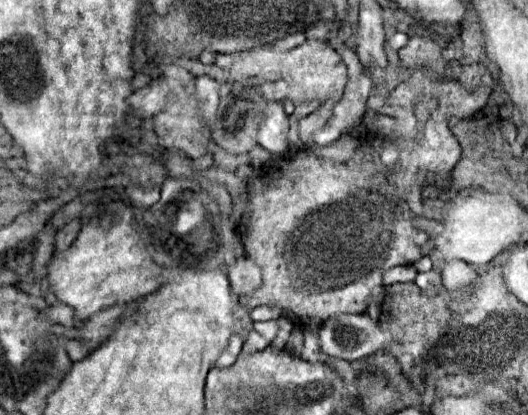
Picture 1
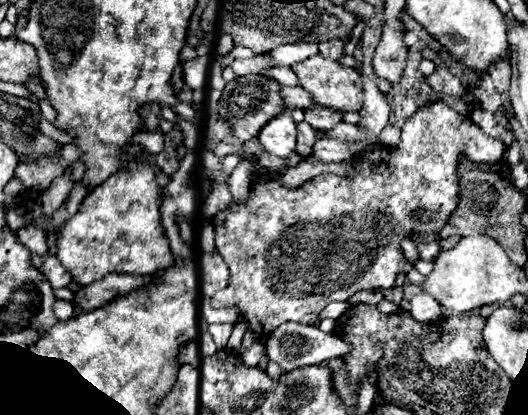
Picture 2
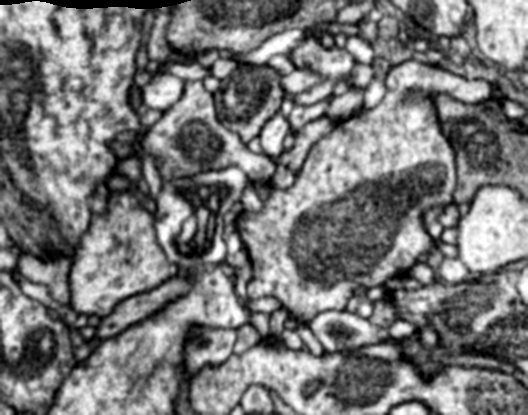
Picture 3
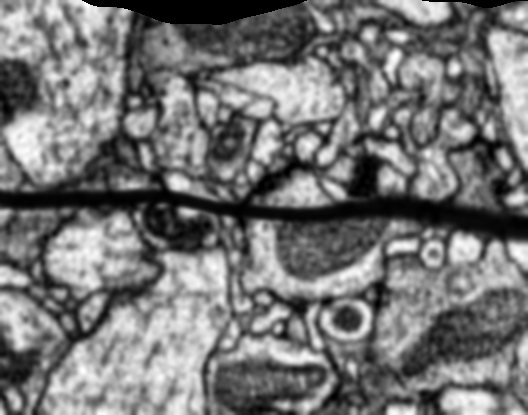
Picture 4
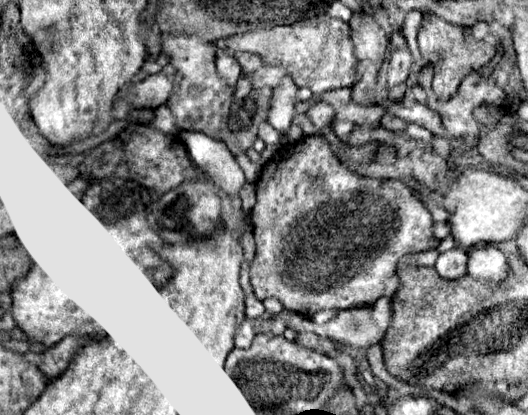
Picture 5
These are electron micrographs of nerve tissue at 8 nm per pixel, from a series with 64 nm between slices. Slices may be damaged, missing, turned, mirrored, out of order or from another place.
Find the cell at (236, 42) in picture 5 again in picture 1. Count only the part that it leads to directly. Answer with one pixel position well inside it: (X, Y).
(314, 71)

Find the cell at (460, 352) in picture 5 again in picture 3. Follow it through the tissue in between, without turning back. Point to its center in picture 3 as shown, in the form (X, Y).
(483, 317)

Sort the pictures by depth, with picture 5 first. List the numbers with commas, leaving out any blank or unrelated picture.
5, 4, 1, 2, 3

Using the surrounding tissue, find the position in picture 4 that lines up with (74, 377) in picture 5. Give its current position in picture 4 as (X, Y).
(96, 338)

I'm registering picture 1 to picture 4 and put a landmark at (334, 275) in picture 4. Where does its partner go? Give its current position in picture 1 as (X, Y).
(332, 296)

